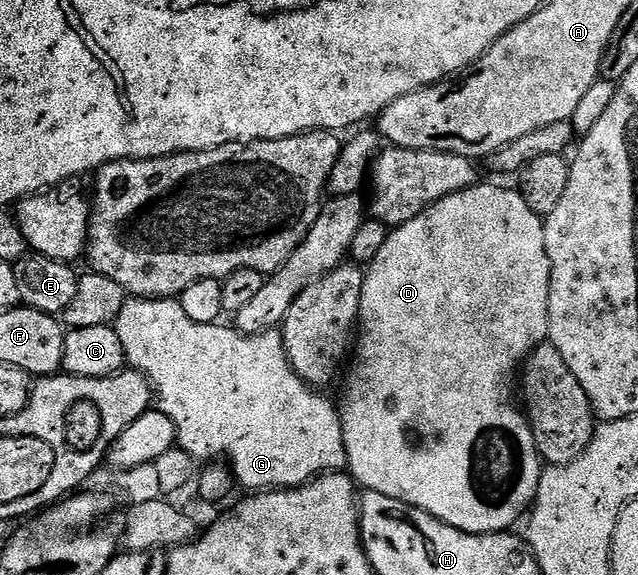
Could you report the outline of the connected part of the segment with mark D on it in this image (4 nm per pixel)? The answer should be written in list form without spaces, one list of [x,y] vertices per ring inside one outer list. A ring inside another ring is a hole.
[[[480,183],[474,185],[472,189],[466,189],[460,193],[450,193],[445,199],[441,199],[436,205],[431,205],[417,219],[409,223],[392,228],[385,241],[385,247],[377,251],[377,255],[371,260],[370,265],[366,266],[365,276],[363,278],[363,291],[361,295],[361,307],[359,308],[359,320],[357,322],[357,344],[353,349],[353,360],[350,362],[351,374],[347,377],[347,390],[343,393],[343,405],[338,406],[341,427],[343,428],[343,438],[345,439],[345,451],[347,452],[347,469],[353,478],[356,486],[364,490],[380,493],[389,499],[401,499],[401,503],[409,503],[437,519],[441,523],[449,523],[449,527],[457,527],[466,533],[502,533],[510,530],[511,525],[519,516],[526,514],[535,504],[535,497],[539,494],[539,484],[543,478],[545,462],[539,456],[539,444],[535,438],[535,430],[531,428],[530,420],[522,408],[514,409],[515,393],[517,397],[517,374],[521,366],[530,357],[537,346],[544,344],[548,340],[551,332],[550,313],[549,313],[549,295],[551,291],[551,260],[545,251],[545,231],[543,230],[544,218],[537,214],[525,203],[522,193],[514,188],[502,189],[499,185],[486,185]]]

